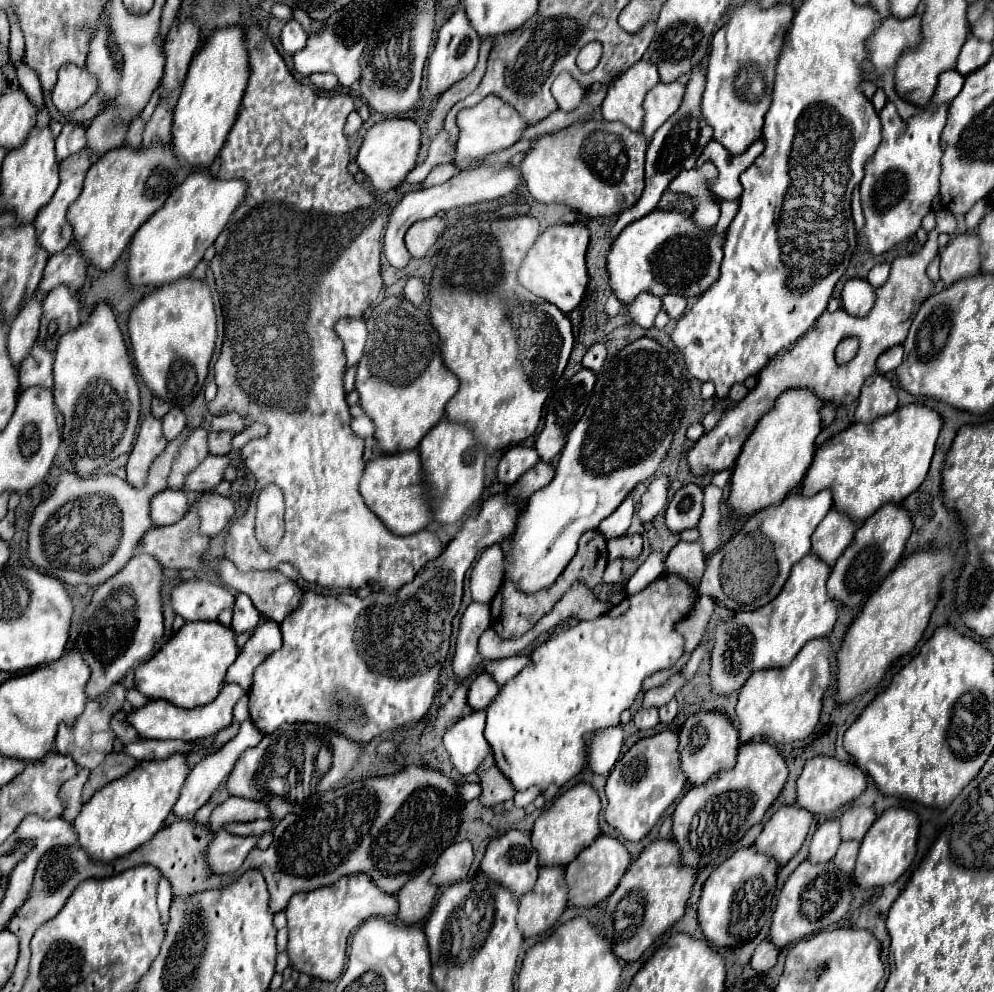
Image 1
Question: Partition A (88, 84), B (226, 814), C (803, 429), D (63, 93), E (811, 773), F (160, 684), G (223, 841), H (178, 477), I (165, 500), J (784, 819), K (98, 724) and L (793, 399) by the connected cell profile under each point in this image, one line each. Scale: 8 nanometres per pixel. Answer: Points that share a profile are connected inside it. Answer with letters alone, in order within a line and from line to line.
A D
B
C L
E
F
G
H
I
J
K

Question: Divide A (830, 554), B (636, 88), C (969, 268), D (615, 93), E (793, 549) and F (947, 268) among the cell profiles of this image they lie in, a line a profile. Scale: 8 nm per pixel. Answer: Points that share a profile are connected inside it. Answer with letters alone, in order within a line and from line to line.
A
B D
C F
E

